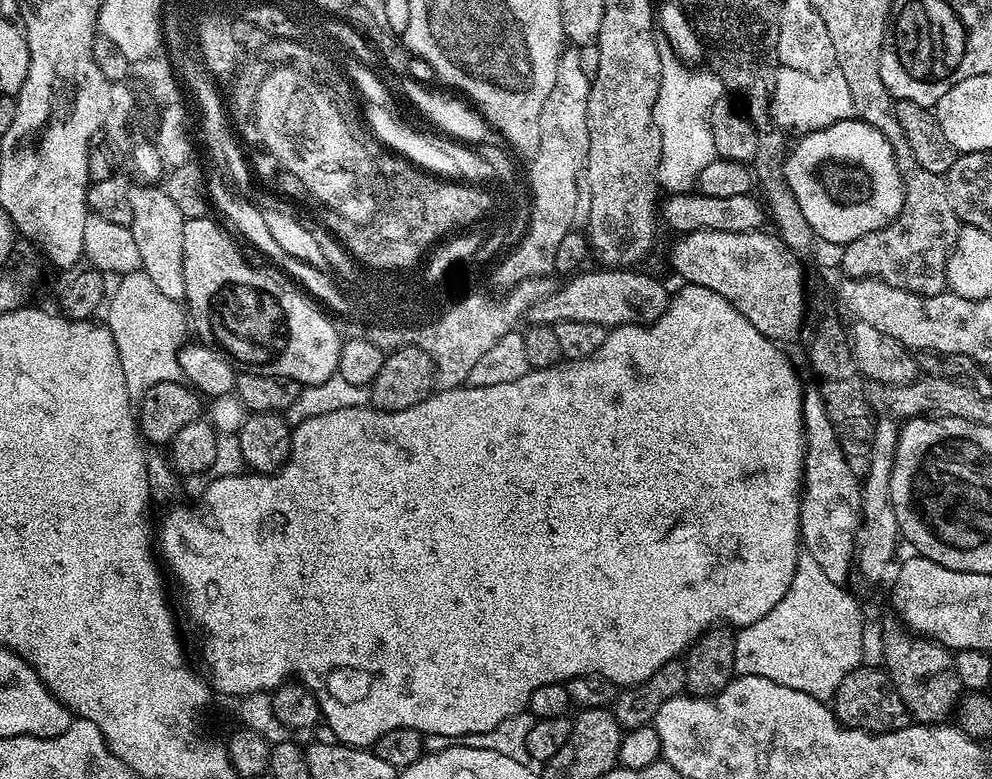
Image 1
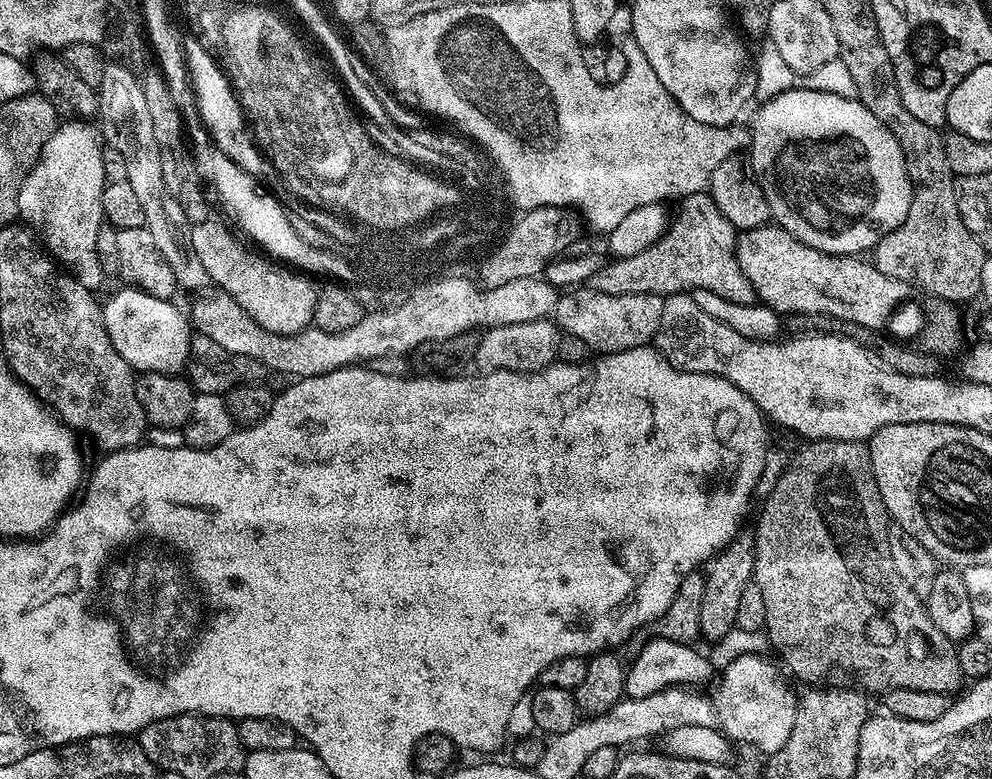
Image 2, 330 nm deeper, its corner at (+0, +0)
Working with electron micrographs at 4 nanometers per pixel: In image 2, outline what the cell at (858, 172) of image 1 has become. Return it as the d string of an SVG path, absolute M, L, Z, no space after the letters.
M790 90L777 96L771 96L770 99L763 101L759 105L756 117L752 120L752 164L750 160L750 172L754 177L760 189L764 192L764 197L768 203L768 211L771 219L779 227L792 235L800 243L817 248L819 252L825 252L830 256L856 256L864 254L864 251L875 249L878 241L885 236L887 232L894 231L906 218L910 210L912 201L912 184L908 181L906 174L906 162L902 154L902 146L898 146L898 138L862 102L858 99L838 98L838 94L829 92L819 92L818 90Z

